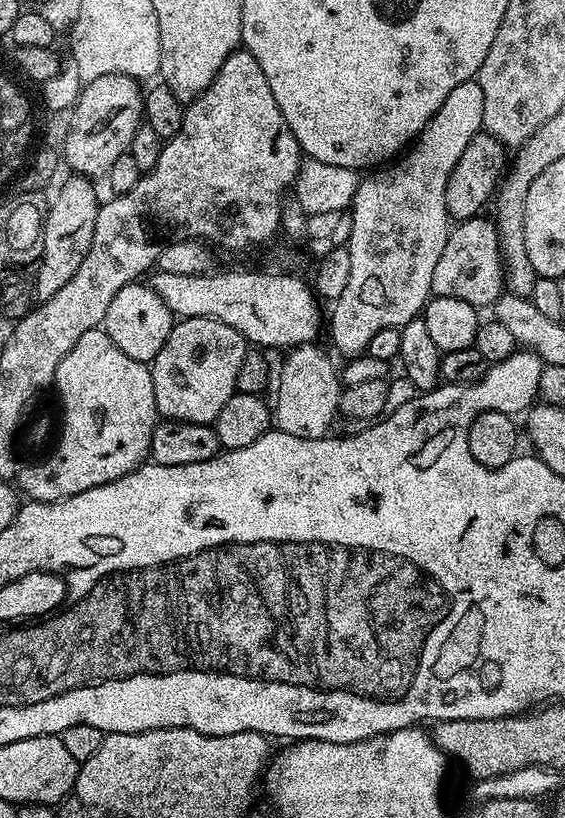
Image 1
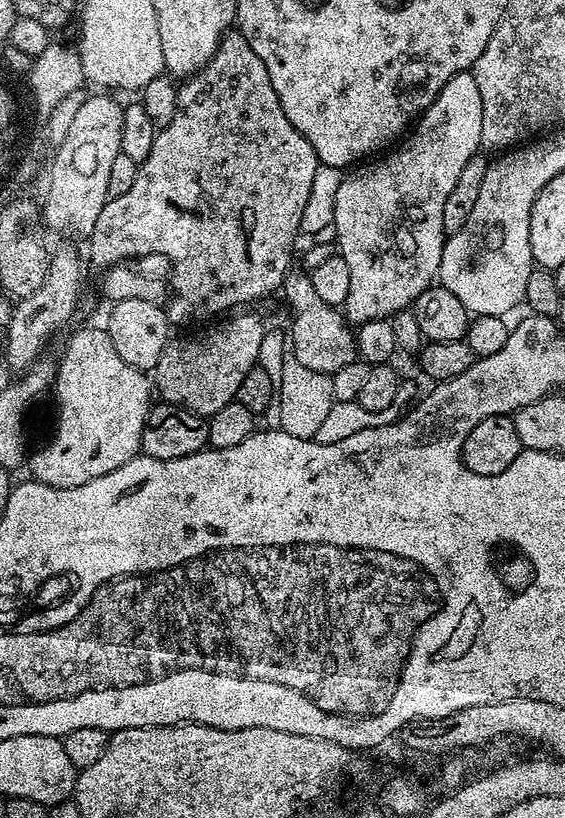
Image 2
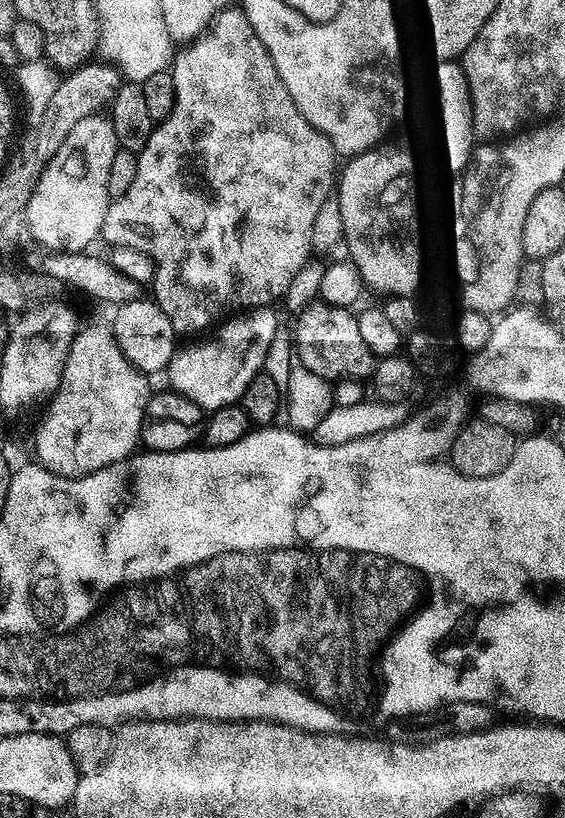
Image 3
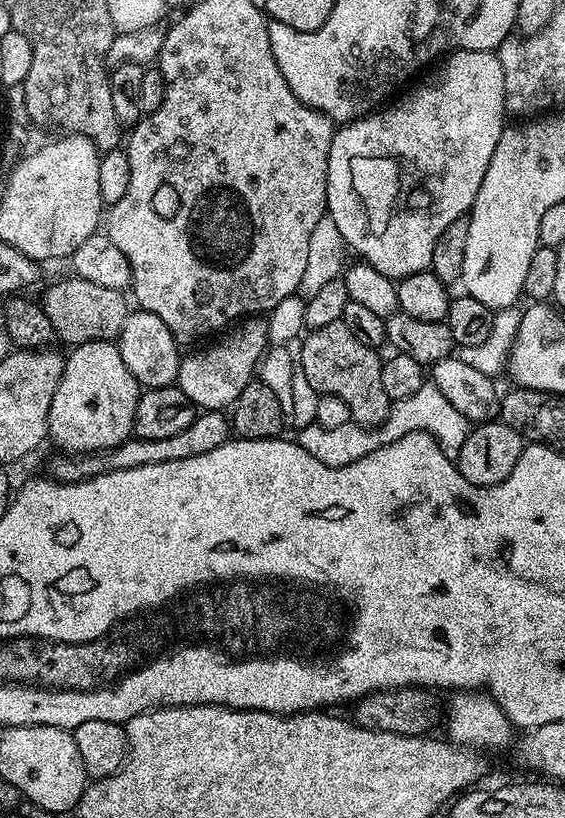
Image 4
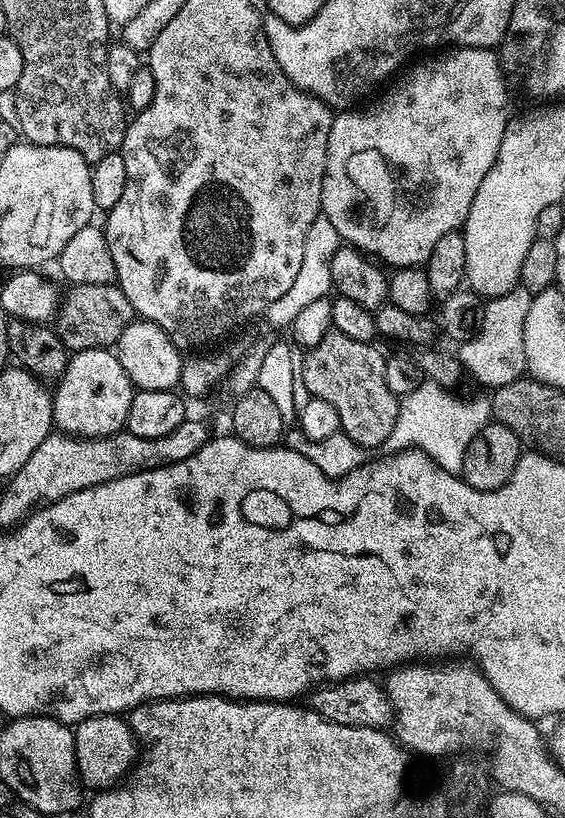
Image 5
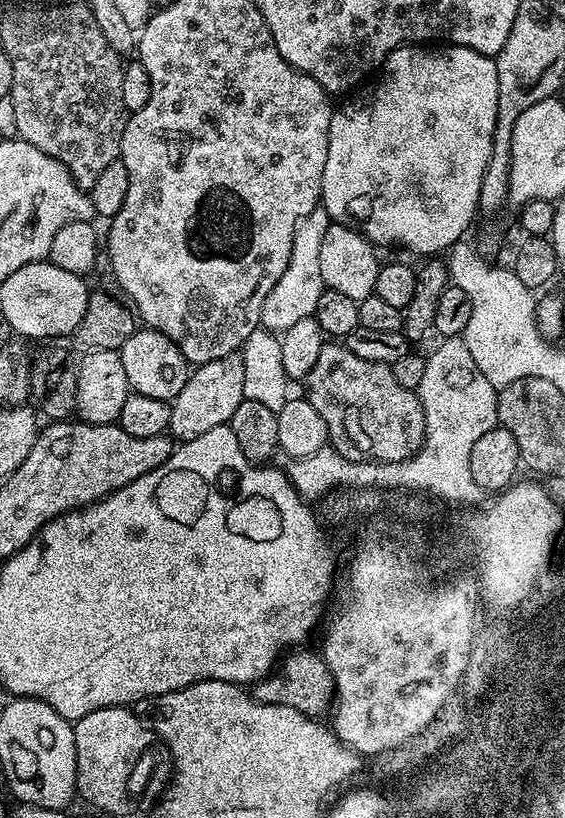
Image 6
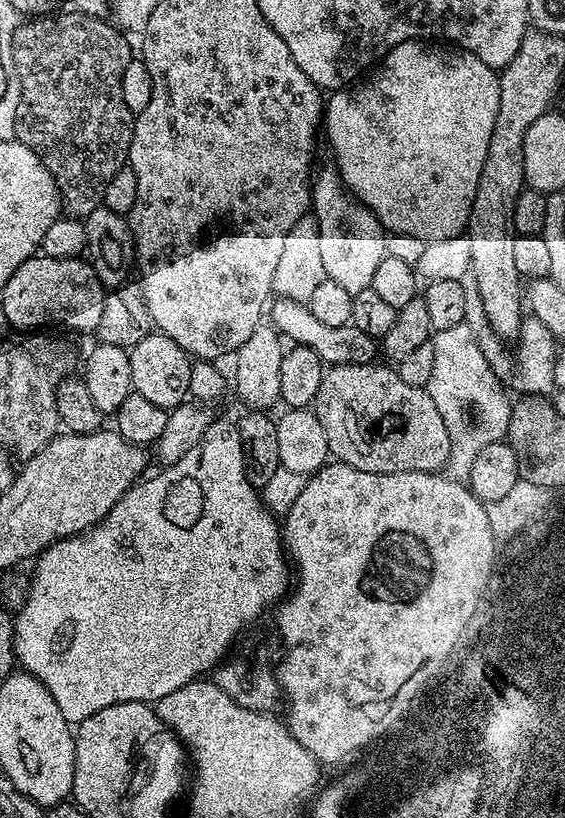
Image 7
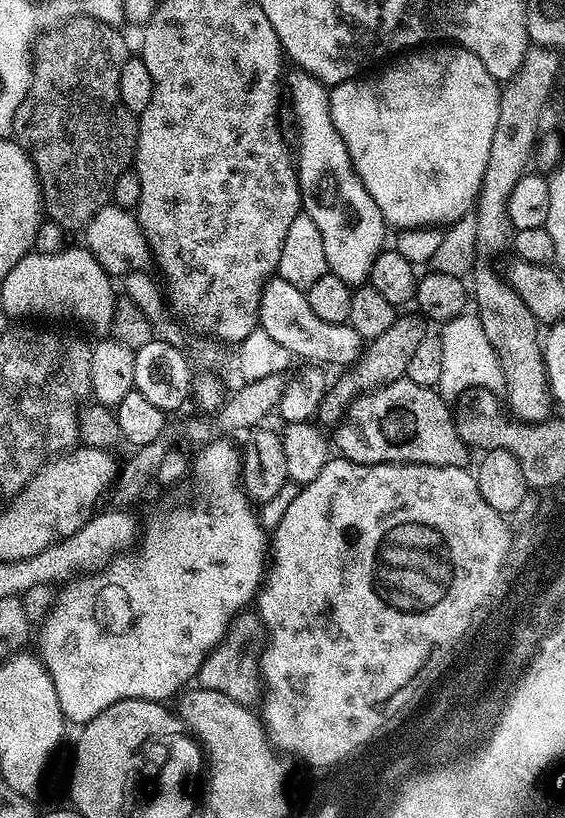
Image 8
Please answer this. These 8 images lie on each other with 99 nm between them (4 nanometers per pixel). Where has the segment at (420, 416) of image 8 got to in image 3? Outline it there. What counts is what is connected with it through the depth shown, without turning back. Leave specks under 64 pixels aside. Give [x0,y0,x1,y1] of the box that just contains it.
[292,302,376,382]

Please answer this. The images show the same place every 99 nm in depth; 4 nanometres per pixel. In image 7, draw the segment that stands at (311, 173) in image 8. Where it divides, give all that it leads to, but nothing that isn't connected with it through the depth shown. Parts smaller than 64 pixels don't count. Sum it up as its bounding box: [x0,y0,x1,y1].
[311,166,385,293]

